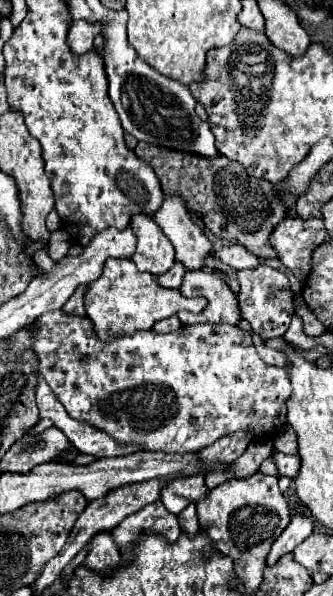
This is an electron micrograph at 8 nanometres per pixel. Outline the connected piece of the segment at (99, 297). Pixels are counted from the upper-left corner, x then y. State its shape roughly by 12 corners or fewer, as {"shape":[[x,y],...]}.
{"shape":[[108,259],[86,285],[100,341],[148,331],[202,297],[164,289],[130,259]]}

